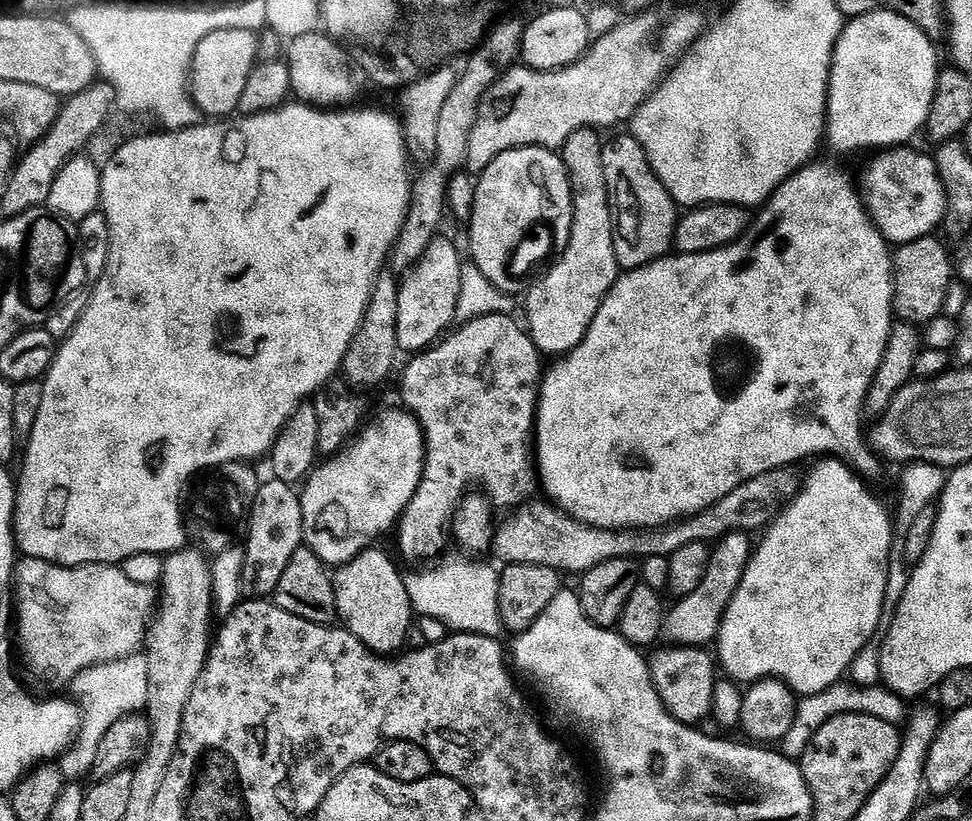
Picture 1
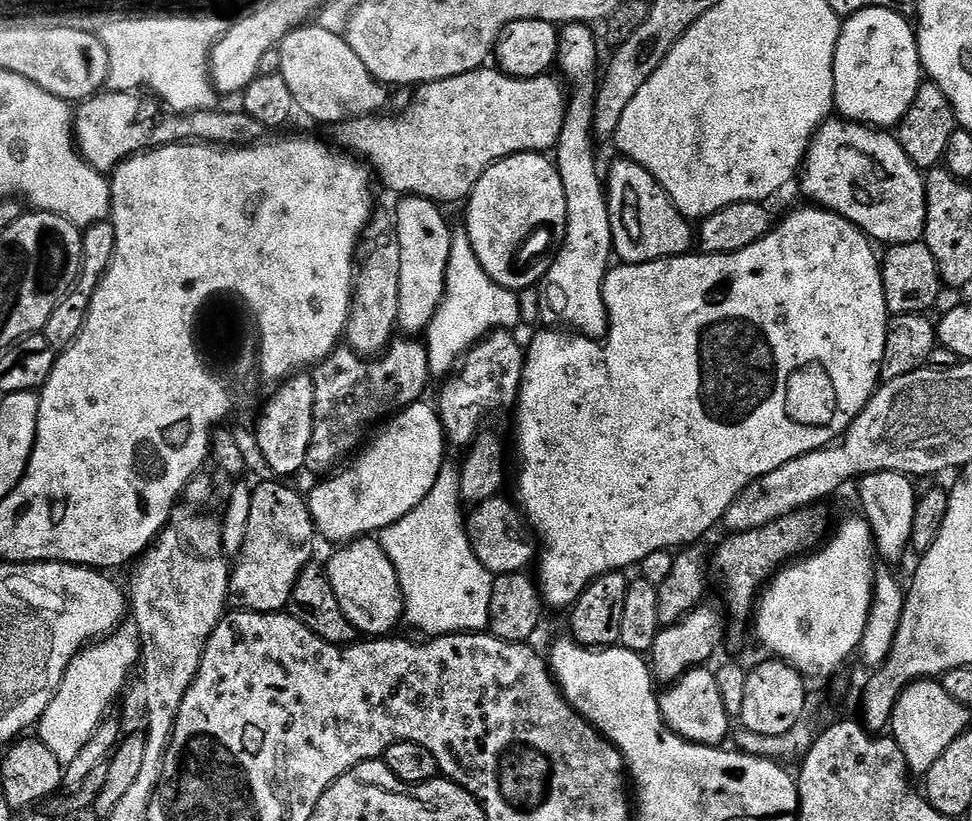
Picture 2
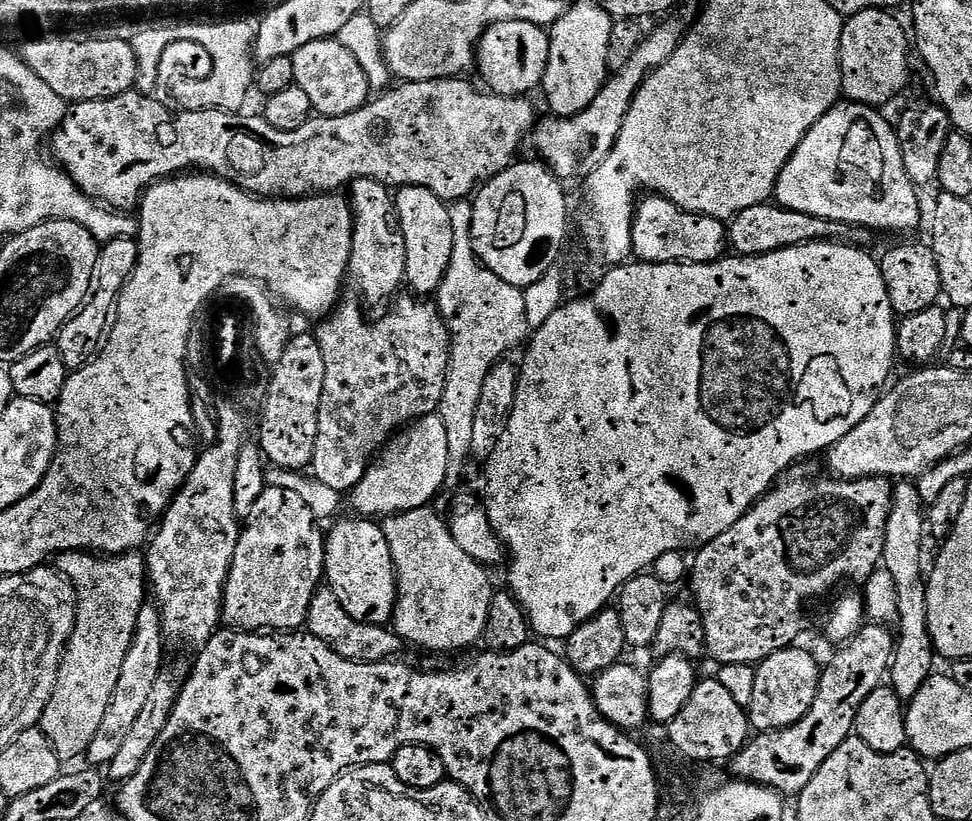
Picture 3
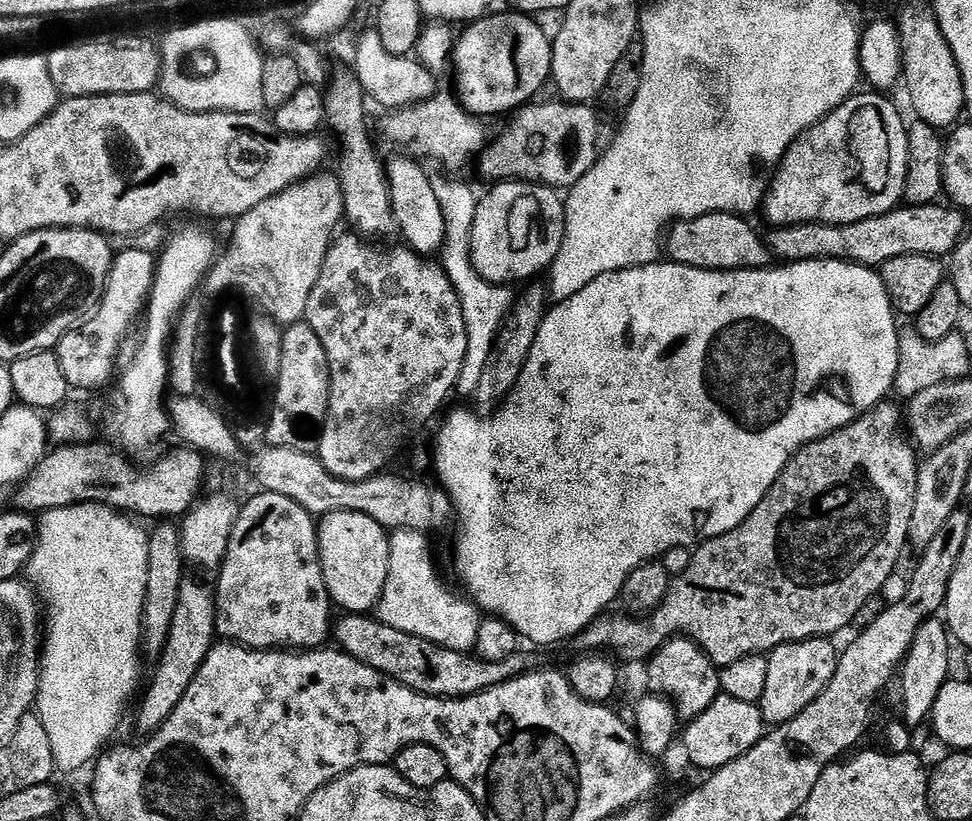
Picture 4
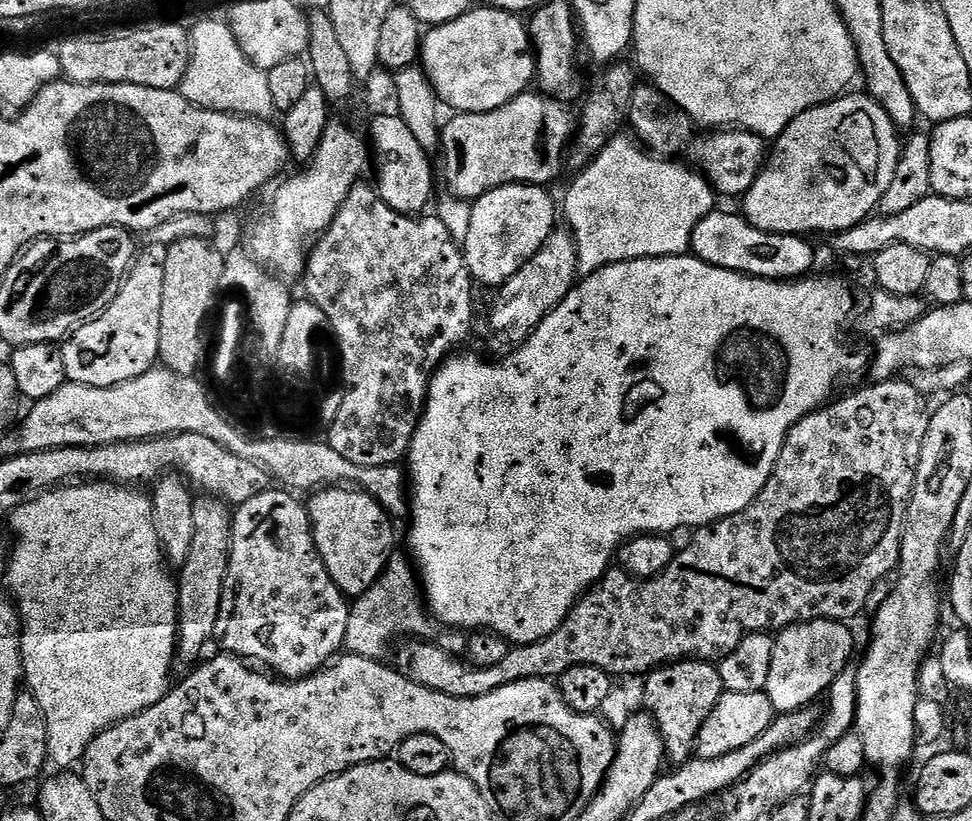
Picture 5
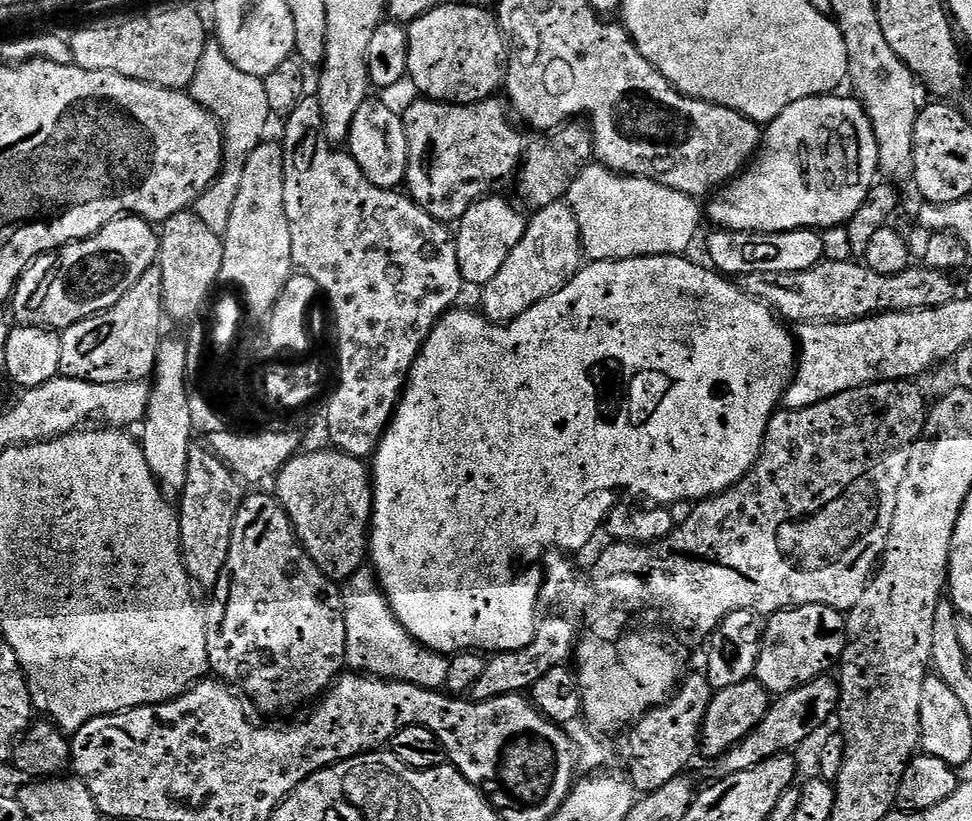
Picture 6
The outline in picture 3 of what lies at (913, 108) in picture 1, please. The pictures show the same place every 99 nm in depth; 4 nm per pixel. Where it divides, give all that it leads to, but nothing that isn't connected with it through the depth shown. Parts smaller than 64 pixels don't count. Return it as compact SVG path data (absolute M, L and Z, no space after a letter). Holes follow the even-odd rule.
M871 8L870 10L862 10L858 14L847 17L844 21L844 29L840 35L840 87L843 95L849 100L854 100L858 104L871 104L873 106L884 106L880 104L888 104L900 91L904 88L904 83L908 80L908 44L910 48L910 40L904 37L904 28L895 20L891 11L882 8Z

